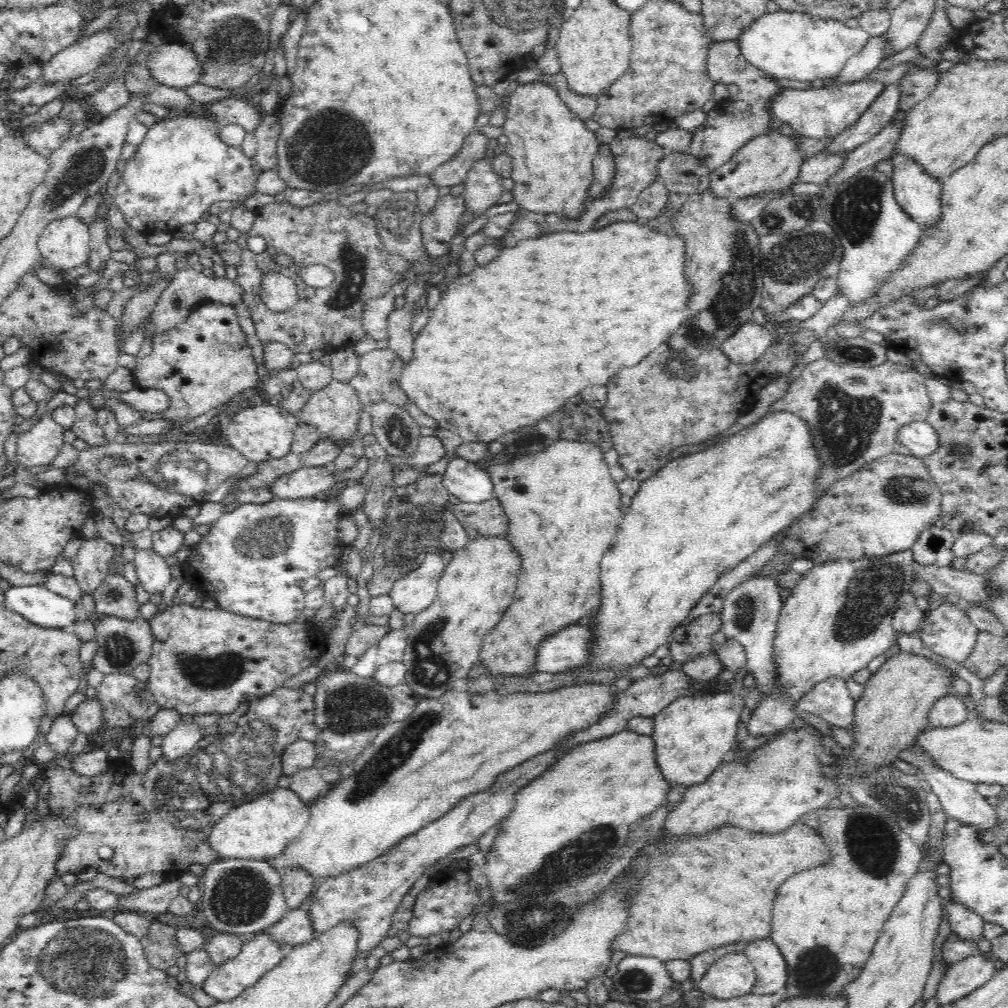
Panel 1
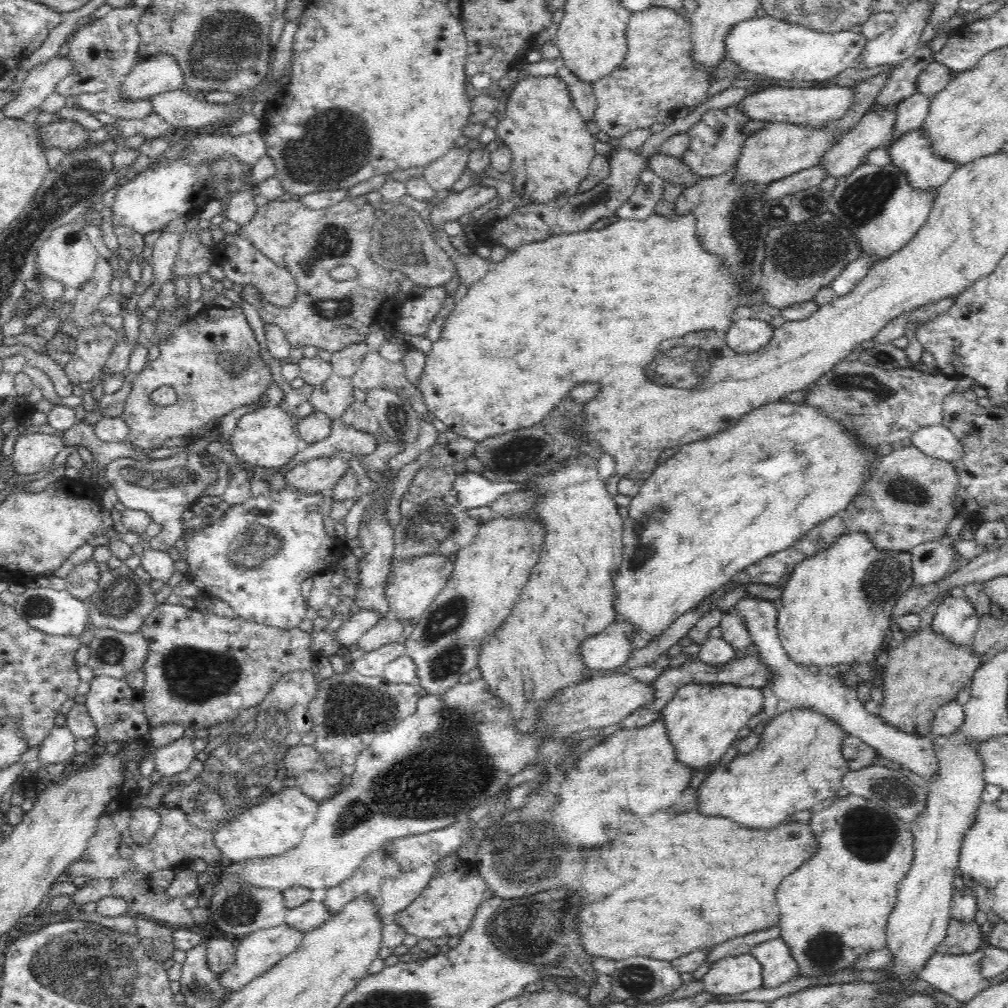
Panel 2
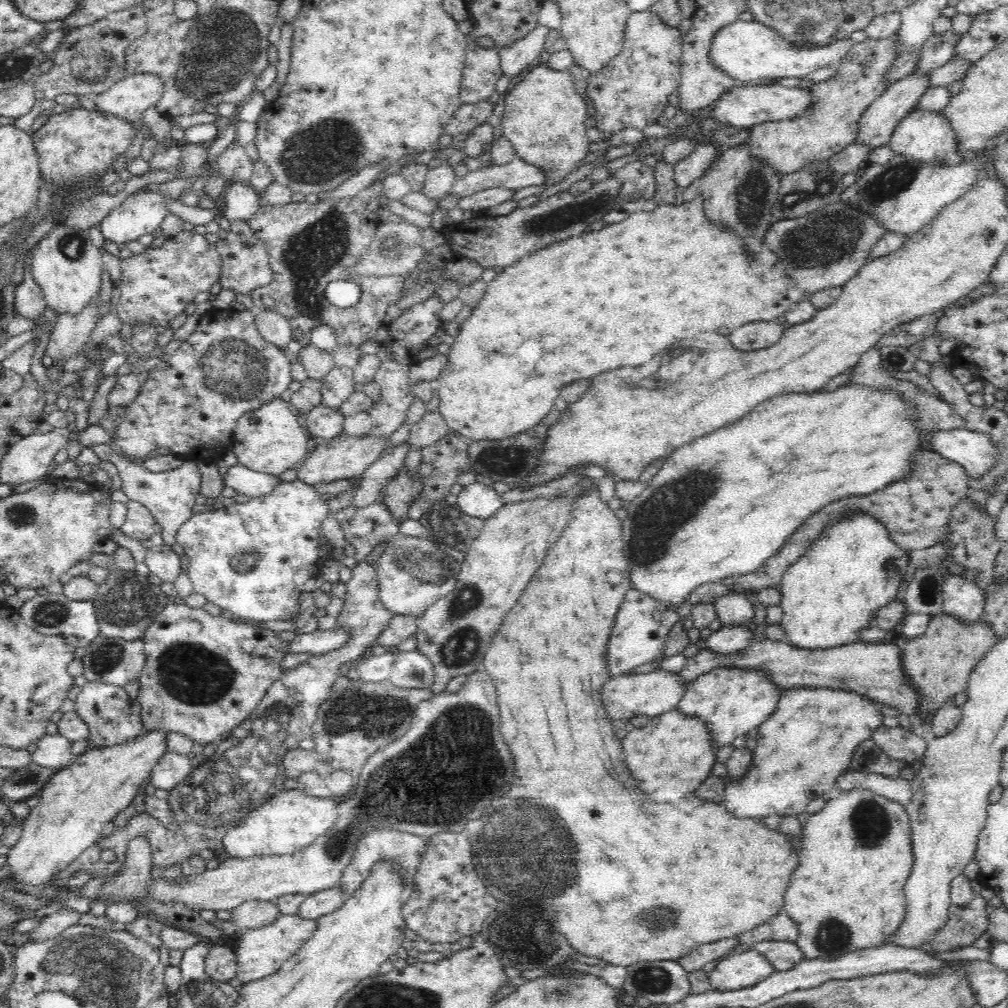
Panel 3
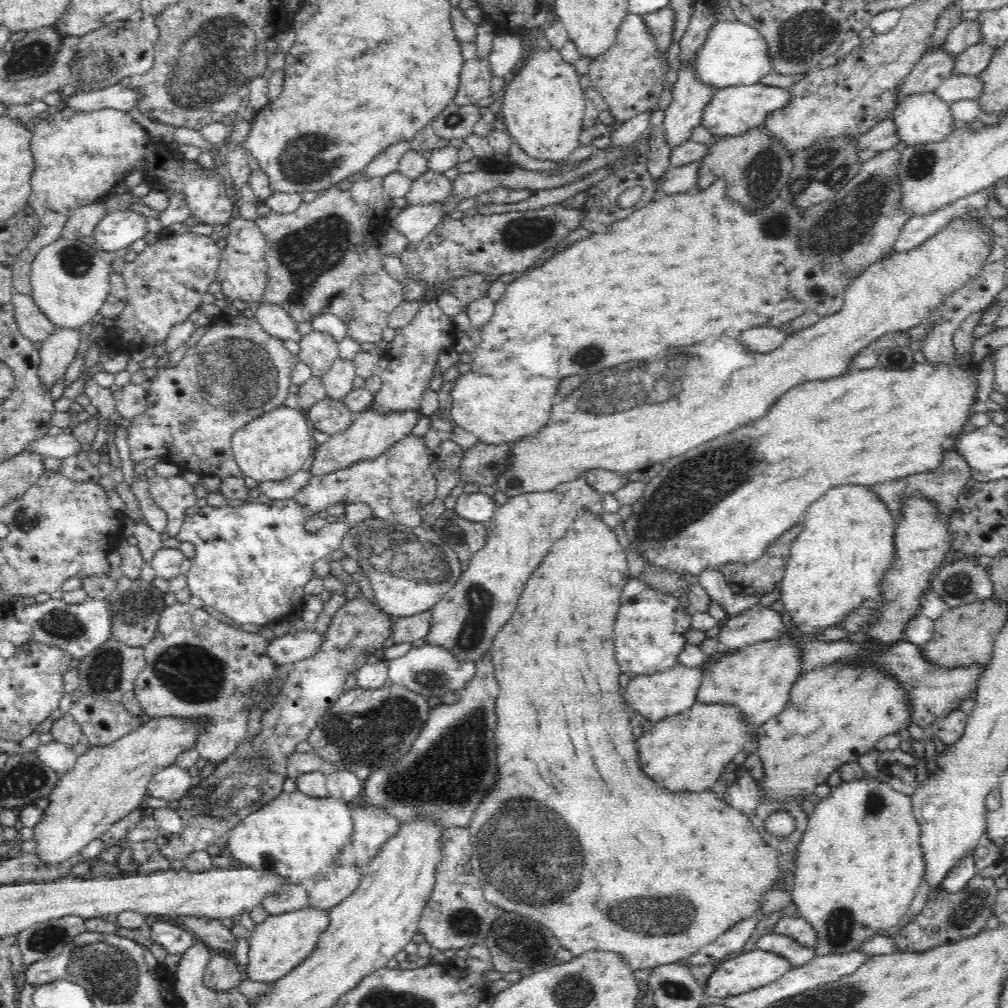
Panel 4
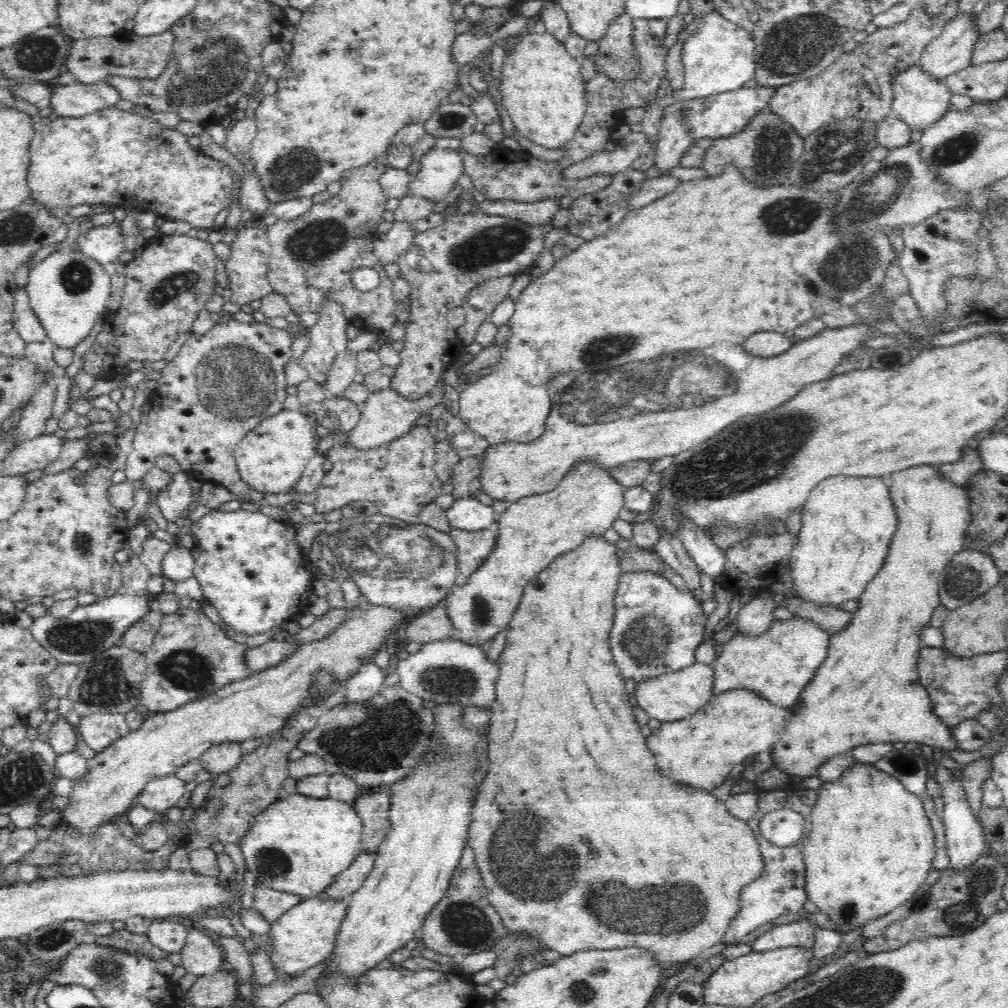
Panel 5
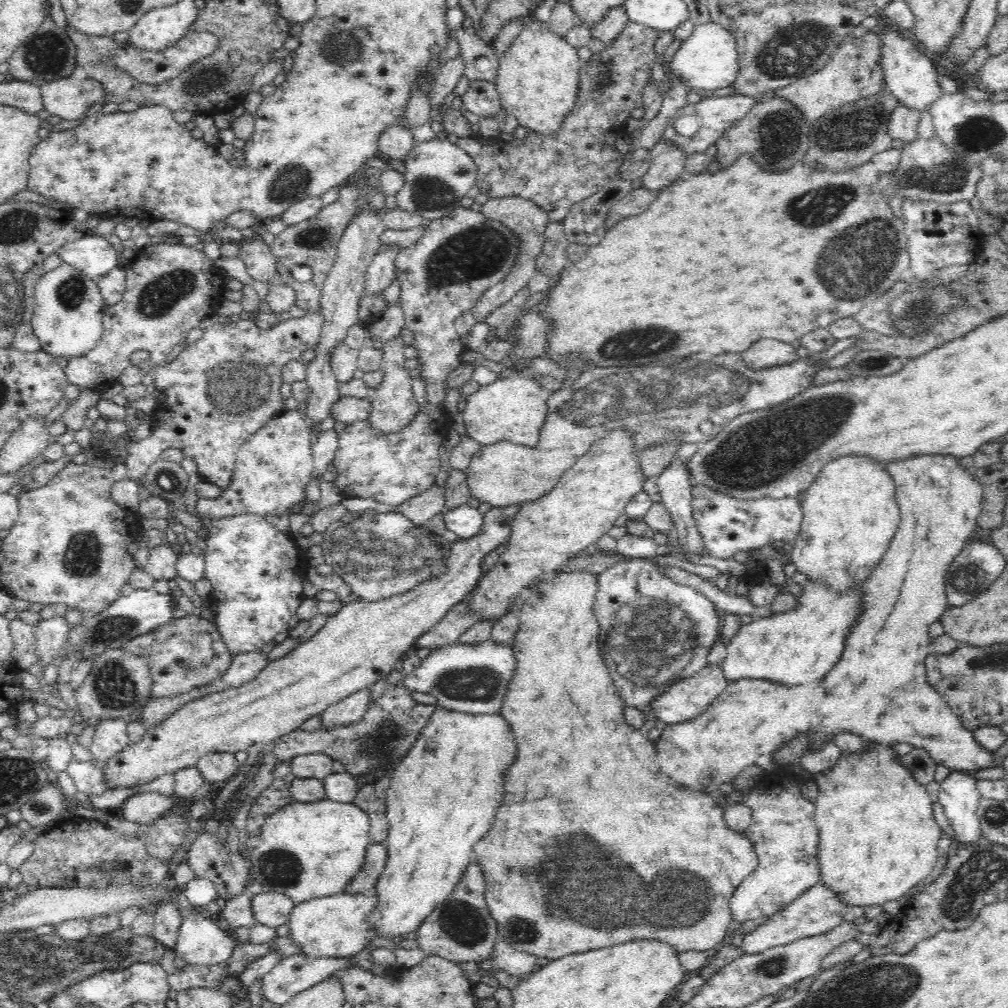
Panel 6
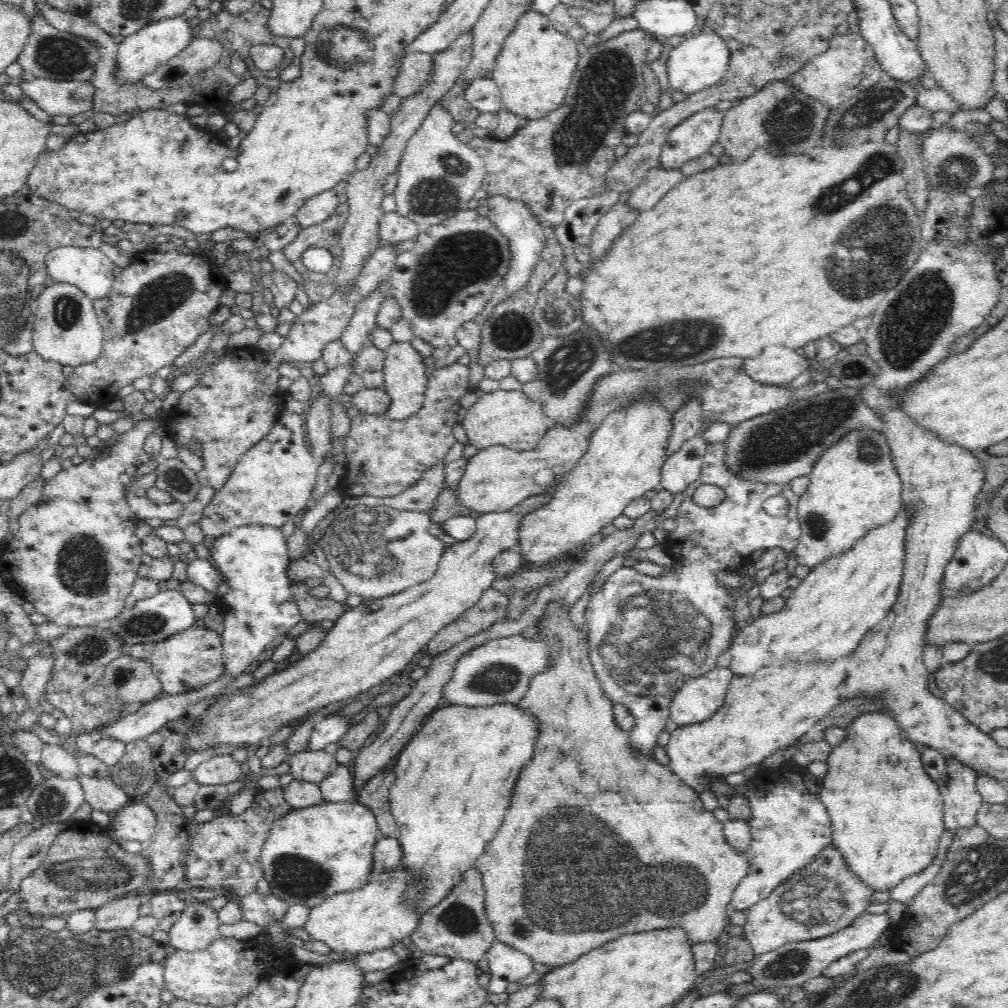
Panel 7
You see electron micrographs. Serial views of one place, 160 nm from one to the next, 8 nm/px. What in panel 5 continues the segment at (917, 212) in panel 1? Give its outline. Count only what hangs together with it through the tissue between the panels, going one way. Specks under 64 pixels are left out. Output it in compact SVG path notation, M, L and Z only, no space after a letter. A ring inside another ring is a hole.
M919 65L900 70L893 78L893 114L900 117L911 131L924 132L951 108L950 89L944 80L937 79L932 73L924 73Z

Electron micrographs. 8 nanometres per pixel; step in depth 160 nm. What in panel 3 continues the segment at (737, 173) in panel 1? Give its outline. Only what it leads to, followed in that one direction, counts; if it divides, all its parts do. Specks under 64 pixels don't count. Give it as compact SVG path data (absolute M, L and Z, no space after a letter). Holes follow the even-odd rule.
M896 35L881 39L867 38L852 46L836 67L837 73L811 88L813 105L804 116L751 126L747 142L752 159L768 164L783 177L798 172L814 161L826 161L854 143L858 120L866 108L887 89L884 74L897 57L892 49L894 40Z

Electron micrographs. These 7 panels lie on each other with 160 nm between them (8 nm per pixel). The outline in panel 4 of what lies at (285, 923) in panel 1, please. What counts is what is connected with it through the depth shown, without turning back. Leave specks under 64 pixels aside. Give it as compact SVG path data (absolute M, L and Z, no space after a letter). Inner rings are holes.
M342 865L327 870L308 892L308 907L330 910L351 895L363 879L363 870Z

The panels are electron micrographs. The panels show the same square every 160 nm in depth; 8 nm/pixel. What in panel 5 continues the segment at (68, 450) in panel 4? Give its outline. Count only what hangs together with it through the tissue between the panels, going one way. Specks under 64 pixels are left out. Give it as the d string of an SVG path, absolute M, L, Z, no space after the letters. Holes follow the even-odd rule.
M47 433L20 442L7 454L2 474L26 475L34 470L45 470L60 456L63 442L64 438Z

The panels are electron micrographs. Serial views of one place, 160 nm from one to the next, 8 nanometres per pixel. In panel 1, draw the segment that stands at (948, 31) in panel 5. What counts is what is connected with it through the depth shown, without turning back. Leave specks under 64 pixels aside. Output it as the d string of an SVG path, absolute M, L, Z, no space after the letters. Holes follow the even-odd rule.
M818 153L814 156L808 157L802 166L800 166L800 172L796 176L797 182L815 183L822 186L824 180L828 180L844 162L844 156L842 154L830 154L830 153Z

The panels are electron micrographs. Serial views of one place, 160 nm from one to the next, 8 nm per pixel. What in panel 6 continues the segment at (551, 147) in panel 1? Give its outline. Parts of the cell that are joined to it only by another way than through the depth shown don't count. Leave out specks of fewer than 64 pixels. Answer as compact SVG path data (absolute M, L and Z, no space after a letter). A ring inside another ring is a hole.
M533 21L524 25L499 58L495 85L501 108L514 115L518 124L528 131L548 137L556 134L579 97L582 64L577 48L570 46L565 37L550 31L548 23Z

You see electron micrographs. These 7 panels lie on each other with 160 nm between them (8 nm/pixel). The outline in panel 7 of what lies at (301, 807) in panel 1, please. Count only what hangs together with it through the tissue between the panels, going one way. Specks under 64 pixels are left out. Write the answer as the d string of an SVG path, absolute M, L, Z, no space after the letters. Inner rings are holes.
M325 802L293 809L284 819L276 821L262 850L264 879L270 885L270 894L281 898L286 904L304 904L312 909L334 894L360 890L372 877L374 848L382 837L375 815L358 802Z

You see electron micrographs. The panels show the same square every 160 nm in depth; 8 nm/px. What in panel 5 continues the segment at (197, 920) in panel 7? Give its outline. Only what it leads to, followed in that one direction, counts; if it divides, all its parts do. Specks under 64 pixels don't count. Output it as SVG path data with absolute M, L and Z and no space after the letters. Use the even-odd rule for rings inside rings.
M190 929L186 937L184 950L182 950L181 966L186 969L186 973L201 977L202 975L210 974L220 970L225 965L223 960L223 951L218 947L215 940L210 937L210 932L207 930Z

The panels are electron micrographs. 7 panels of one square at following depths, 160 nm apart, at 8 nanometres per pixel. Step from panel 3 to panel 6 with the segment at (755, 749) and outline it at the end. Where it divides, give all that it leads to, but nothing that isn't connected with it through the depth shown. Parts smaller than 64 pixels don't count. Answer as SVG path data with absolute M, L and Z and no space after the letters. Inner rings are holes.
M916 455L904 462L892 462L886 466L896 484L896 502L900 522L892 537L888 552L874 571L862 583L860 614L848 630L848 650L844 658L828 672L828 698L820 702L820 722L816 736L812 736L810 748L822 748L834 742L840 732L858 734L870 743L896 745L908 743L930 752L930 757L948 768L960 768L961 772L992 768L992 754L984 748L951 712L942 696L931 689L927 682L926 657L930 653L931 625L941 618L949 606L944 588L945 577L952 561L962 549L978 535L977 520L982 506L982 485L972 477L970 470L959 464L954 455Z

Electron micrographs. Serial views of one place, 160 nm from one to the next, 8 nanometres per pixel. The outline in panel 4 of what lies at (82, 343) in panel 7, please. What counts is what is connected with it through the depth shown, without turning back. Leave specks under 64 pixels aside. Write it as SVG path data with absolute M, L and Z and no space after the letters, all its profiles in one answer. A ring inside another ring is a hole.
M61 237L52 242L52 245L44 246L44 249L41 249L34 258L31 267L31 297L36 301L41 312L52 320L58 329L80 329L82 325L96 318L95 314L104 304L110 290L112 272L111 266L84 242L84 238L70 240Z

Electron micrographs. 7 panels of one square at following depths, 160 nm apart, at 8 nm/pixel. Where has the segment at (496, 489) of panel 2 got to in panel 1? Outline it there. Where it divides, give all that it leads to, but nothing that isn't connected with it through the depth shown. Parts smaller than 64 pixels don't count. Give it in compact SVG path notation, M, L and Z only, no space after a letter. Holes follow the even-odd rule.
M456 452L451 454L442 485L462 502L482 502L494 496L488 473L478 468L476 463L459 457Z

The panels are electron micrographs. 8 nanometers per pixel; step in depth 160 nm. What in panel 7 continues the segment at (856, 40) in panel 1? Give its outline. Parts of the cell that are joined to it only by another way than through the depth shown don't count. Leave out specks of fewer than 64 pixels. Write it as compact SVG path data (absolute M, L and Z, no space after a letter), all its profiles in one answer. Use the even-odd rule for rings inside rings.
M704 27L698 35L670 43L669 47L666 74L673 90L698 93L718 84L724 78L729 63L729 50L724 41L708 27Z

